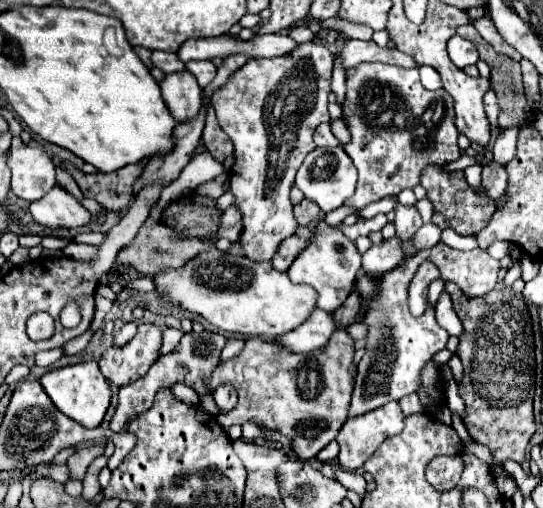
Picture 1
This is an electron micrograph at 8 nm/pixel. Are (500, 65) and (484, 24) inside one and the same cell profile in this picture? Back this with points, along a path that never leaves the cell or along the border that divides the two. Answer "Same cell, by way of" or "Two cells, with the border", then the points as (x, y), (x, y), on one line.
Two cells, with the border (471, 22), (478, 31), (478, 34), (496, 52), (509, 56), (512, 60), (519, 61)

